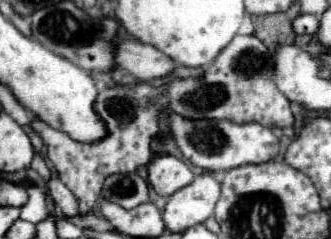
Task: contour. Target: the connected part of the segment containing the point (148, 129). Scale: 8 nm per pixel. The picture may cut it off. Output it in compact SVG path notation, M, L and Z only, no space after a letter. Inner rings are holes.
M235 36L227 48L215 58L215 62L201 74L199 78L185 78L185 80L175 80L167 86L153 88L147 84L131 84L131 86L113 86L107 90L99 92L99 98L95 102L95 110L101 114L101 118L107 124L109 136L103 138L101 142L95 144L81 144L73 142L65 132L53 130L45 122L35 120L33 128L41 134L43 142L47 144L47 154L49 160L53 162L59 180L75 194L79 200L79 214L89 214L91 208L97 204L101 196L101 186L103 180L109 174L115 172L135 172L137 166L145 166L151 158L151 138L157 134L157 114L161 108L167 112L177 112L185 118L209 118L209 120L231 120L235 124L245 124L245 122L259 122L263 126L277 126L277 128L287 128L295 124L295 116L291 110L289 100L277 90L277 84L273 80L275 72L275 56L273 52L257 38L257 36Z

